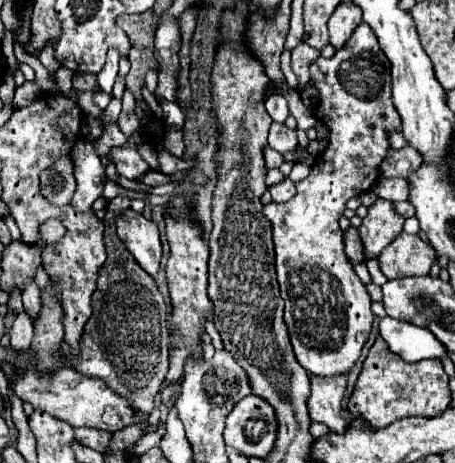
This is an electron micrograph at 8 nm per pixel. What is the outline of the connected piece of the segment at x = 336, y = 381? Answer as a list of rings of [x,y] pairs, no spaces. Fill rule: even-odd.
[[[311,375],[311,397],[307,401],[309,415],[313,421],[325,423],[333,433],[345,433],[349,423],[343,419],[343,395],[345,395],[345,377],[323,379]]]

